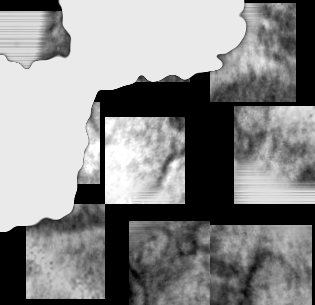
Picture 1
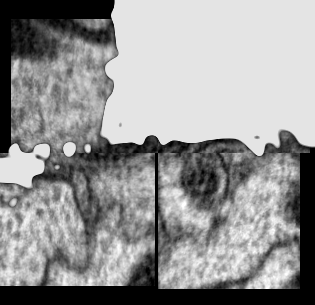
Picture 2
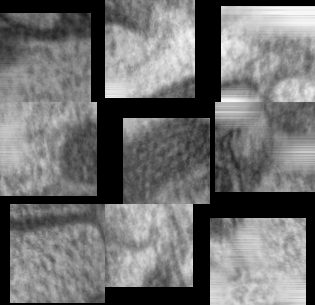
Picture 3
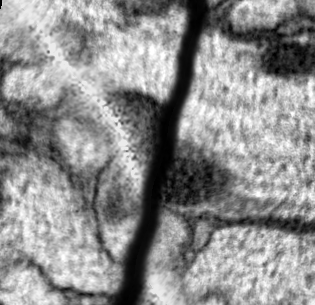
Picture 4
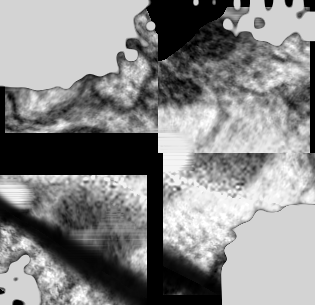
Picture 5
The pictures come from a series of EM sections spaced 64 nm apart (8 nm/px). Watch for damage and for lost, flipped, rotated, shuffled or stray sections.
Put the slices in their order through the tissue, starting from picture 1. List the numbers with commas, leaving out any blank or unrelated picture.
1, 2, 3, 4, 5

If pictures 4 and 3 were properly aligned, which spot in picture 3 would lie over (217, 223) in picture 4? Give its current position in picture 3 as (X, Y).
(94, 217)

